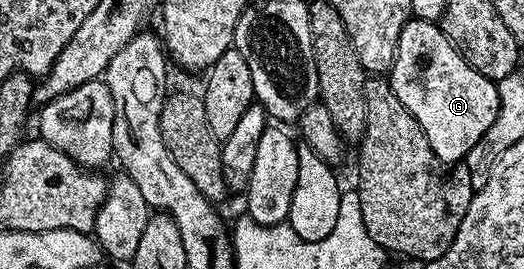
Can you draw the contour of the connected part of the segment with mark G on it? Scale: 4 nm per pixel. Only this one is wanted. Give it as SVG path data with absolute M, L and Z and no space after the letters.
M408 19L401 35L397 39L395 62L389 70L391 90L405 103L405 107L421 123L433 151L443 161L459 163L464 160L467 152L473 147L498 115L498 87L496 82L481 75L469 62L463 58L455 44L443 34L442 28L433 21Z

